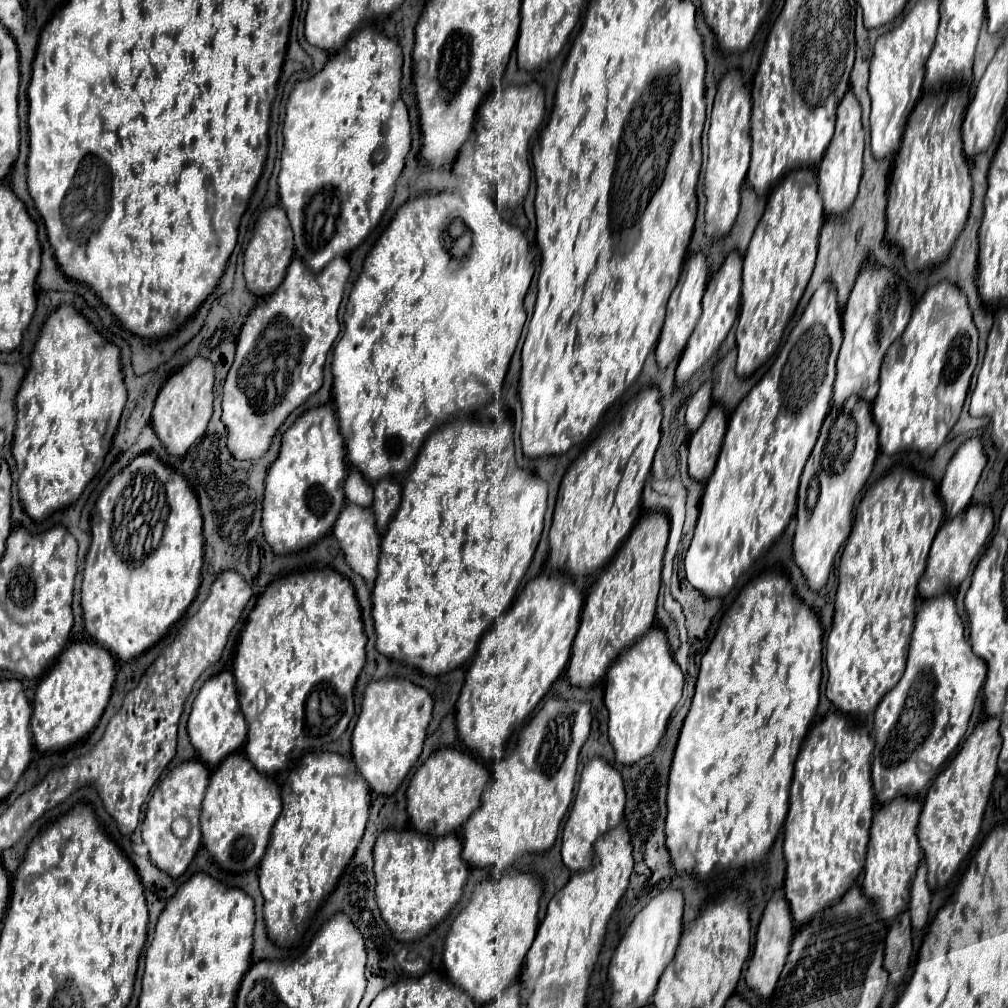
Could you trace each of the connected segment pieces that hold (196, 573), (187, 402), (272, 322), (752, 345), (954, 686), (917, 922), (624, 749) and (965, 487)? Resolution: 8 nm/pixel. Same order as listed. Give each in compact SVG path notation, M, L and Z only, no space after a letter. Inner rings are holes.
M151 453L137 455L121 473L117 473L99 495L91 525L91 545L85 557L83 583L81 583L81 607L85 631L115 657L129 661L155 645L169 627L183 617L187 607L197 595L203 565L203 515L199 513L199 501L191 493L185 477L175 469L163 465L159 457ZM135 473L155 473L163 485L167 485L167 501L171 501L171 517L167 517L167 533L163 533L163 545L143 561L143 565L127 565L119 561L119 553L111 549L111 509L123 493L123 485L135 477Z
M195 357L185 363L177 373L173 373L165 385L161 387L155 407L151 413L151 425L165 449L171 455L183 457L187 449L205 433L207 423L213 413L213 383L215 383L215 367L205 357Z
M335 257L321 273L313 273L303 261L293 259L287 267L287 275L277 291L259 299L259 305L247 317L243 333L239 333L239 349L235 361L229 369L229 375L223 385L223 423L227 427L227 447L237 459L259 459L275 431L289 417L293 409L303 405L311 395L315 395L323 385L323 365L333 341L339 335L339 303L349 279L349 263L345 257Z
M795 169L783 177L783 181L775 187L771 193L765 213L753 233L753 239L749 243L749 249L745 253L745 263L743 263L743 303L741 303L741 313L737 321L737 375L747 377L751 375L759 365L763 365L779 347L783 329L787 321L791 319L805 287L807 281L813 273L815 265L815 255L817 255L817 237L819 229L825 223L823 215L823 203L819 197L817 189L817 175L811 169Z
M949 591L921 603L909 645L907 669L875 709L871 779L879 803L887 803L895 795L919 793L935 777L937 769L949 761L967 731L987 667L983 659L973 655L963 631L963 621Z
M925 861L919 863L917 875L911 885L911 901L909 901L909 915L911 915L911 925L915 931L923 929L927 925L929 917L929 887L927 887L927 865Z
M651 627L631 649L625 649L613 663L605 675L605 707L609 711L609 741L615 749L615 759L623 765L637 763L639 759L651 755L659 745L671 711L681 699L683 691L683 673L679 665L673 661L673 653L667 643L667 635L661 627Z
M979 437L967 439L951 457L947 471L941 481L941 497L945 503L947 517L961 513L973 495L973 489L981 477L981 471L987 465L987 453Z

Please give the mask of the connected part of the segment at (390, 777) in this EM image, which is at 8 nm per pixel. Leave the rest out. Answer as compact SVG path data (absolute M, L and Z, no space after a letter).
M393 677L369 681L361 701L361 713L353 729L353 761L375 793L391 795L401 785L413 763L419 759L425 731L431 721L431 695L409 679Z

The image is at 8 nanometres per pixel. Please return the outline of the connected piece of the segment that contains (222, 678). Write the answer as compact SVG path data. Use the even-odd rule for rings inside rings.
M221 671L203 683L191 707L187 733L189 733L191 745L199 751L201 759L209 765L219 765L227 755L235 753L245 743L247 723L239 709L235 681L229 671Z

